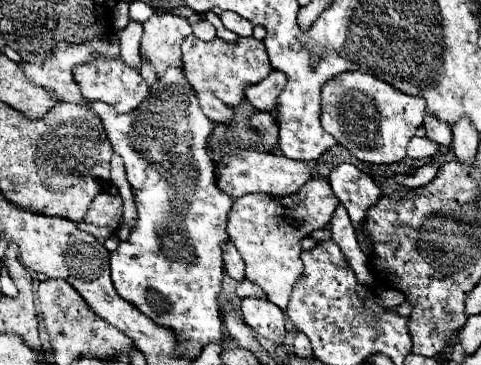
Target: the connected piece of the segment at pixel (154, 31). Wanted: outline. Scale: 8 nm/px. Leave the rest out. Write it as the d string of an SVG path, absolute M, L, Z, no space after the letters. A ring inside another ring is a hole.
M151 16L143 24L141 48L149 62L153 64L157 76L161 76L169 66L181 64L181 42L191 34L191 24L183 16Z

